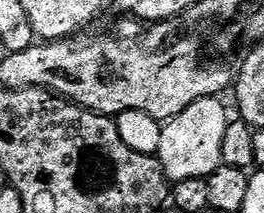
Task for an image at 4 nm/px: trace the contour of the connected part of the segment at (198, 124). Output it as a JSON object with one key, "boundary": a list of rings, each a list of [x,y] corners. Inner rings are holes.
{"boundary":[[[208,97],[198,99],[179,115],[175,115],[162,124],[162,139],[155,154],[161,162],[163,171],[170,182],[183,179],[209,178],[221,163],[223,155],[223,134],[231,120],[231,114],[225,110],[224,100]]]}

